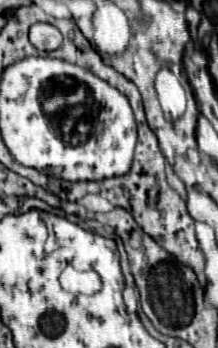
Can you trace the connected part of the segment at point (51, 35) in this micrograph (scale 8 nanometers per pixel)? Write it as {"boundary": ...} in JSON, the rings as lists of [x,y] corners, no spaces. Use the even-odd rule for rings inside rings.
{"boundary":[[[33,24],[29,30],[29,40],[37,50],[51,52],[61,46],[61,32],[51,24]]]}

